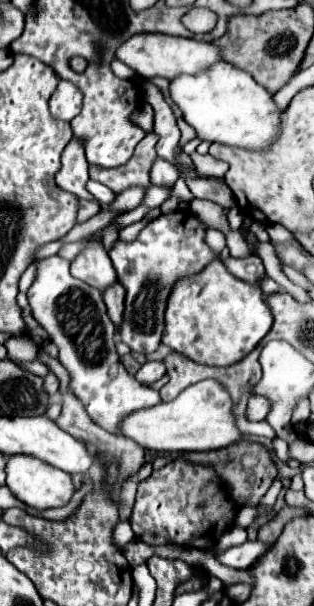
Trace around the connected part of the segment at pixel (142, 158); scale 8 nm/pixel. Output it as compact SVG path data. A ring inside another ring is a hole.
M154 132L146 134L138 142L136 156L132 156L128 164L120 168L92 168L92 178L112 188L114 194L124 192L130 186L148 188L150 186L150 164L154 164L158 156L154 150L156 142L158 142L158 134Z

